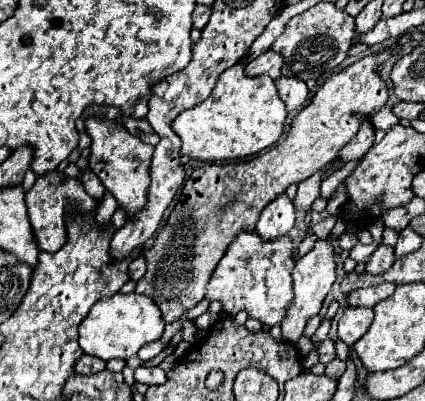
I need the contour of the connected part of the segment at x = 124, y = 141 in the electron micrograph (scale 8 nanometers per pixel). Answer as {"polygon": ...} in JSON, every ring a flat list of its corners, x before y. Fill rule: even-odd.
{"polygon":[[88,117,86,133,92,139,92,153,88,157,90,169,98,175,102,185,116,197,118,205,126,209,128,217,142,211,148,199,150,187,150,155,154,151,152,145,142,143,138,137,130,135,118,121,110,121,104,117]]}

